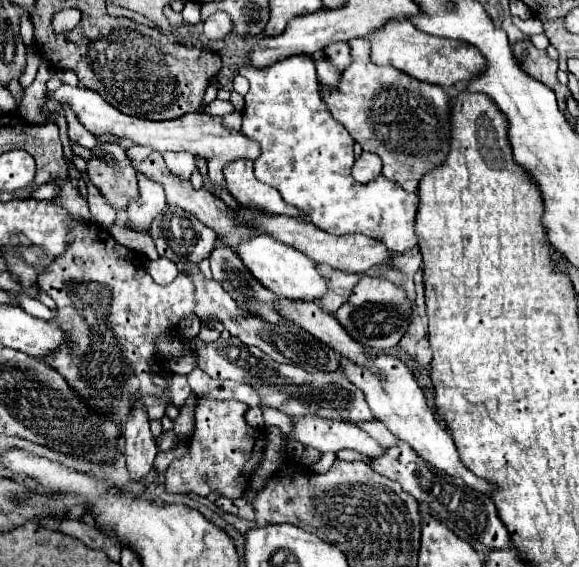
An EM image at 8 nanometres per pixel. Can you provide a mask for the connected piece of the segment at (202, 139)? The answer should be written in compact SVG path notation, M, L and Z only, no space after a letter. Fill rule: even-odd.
M60 86L54 92L54 98L58 102L68 100L72 110L76 112L76 116L80 118L80 122L92 132L92 134L114 134L120 138L128 138L134 140L140 146L150 146L156 152L166 152L166 150L186 150L192 154L200 154L204 158L208 158L208 174L210 174L210 182L212 186L226 186L224 182L224 174L222 168L232 162L234 158L250 158L256 160L260 150L256 142L248 142L248 138L240 132L234 130L226 130L222 126L222 118L220 116L208 116L204 112L192 112L192 114L184 114L182 118L176 120L166 120L166 122L152 122L152 120L142 120L142 118L134 118L134 116L126 116L120 110L116 110L114 106L110 106L100 94L88 90L88 88L74 88L74 86Z

